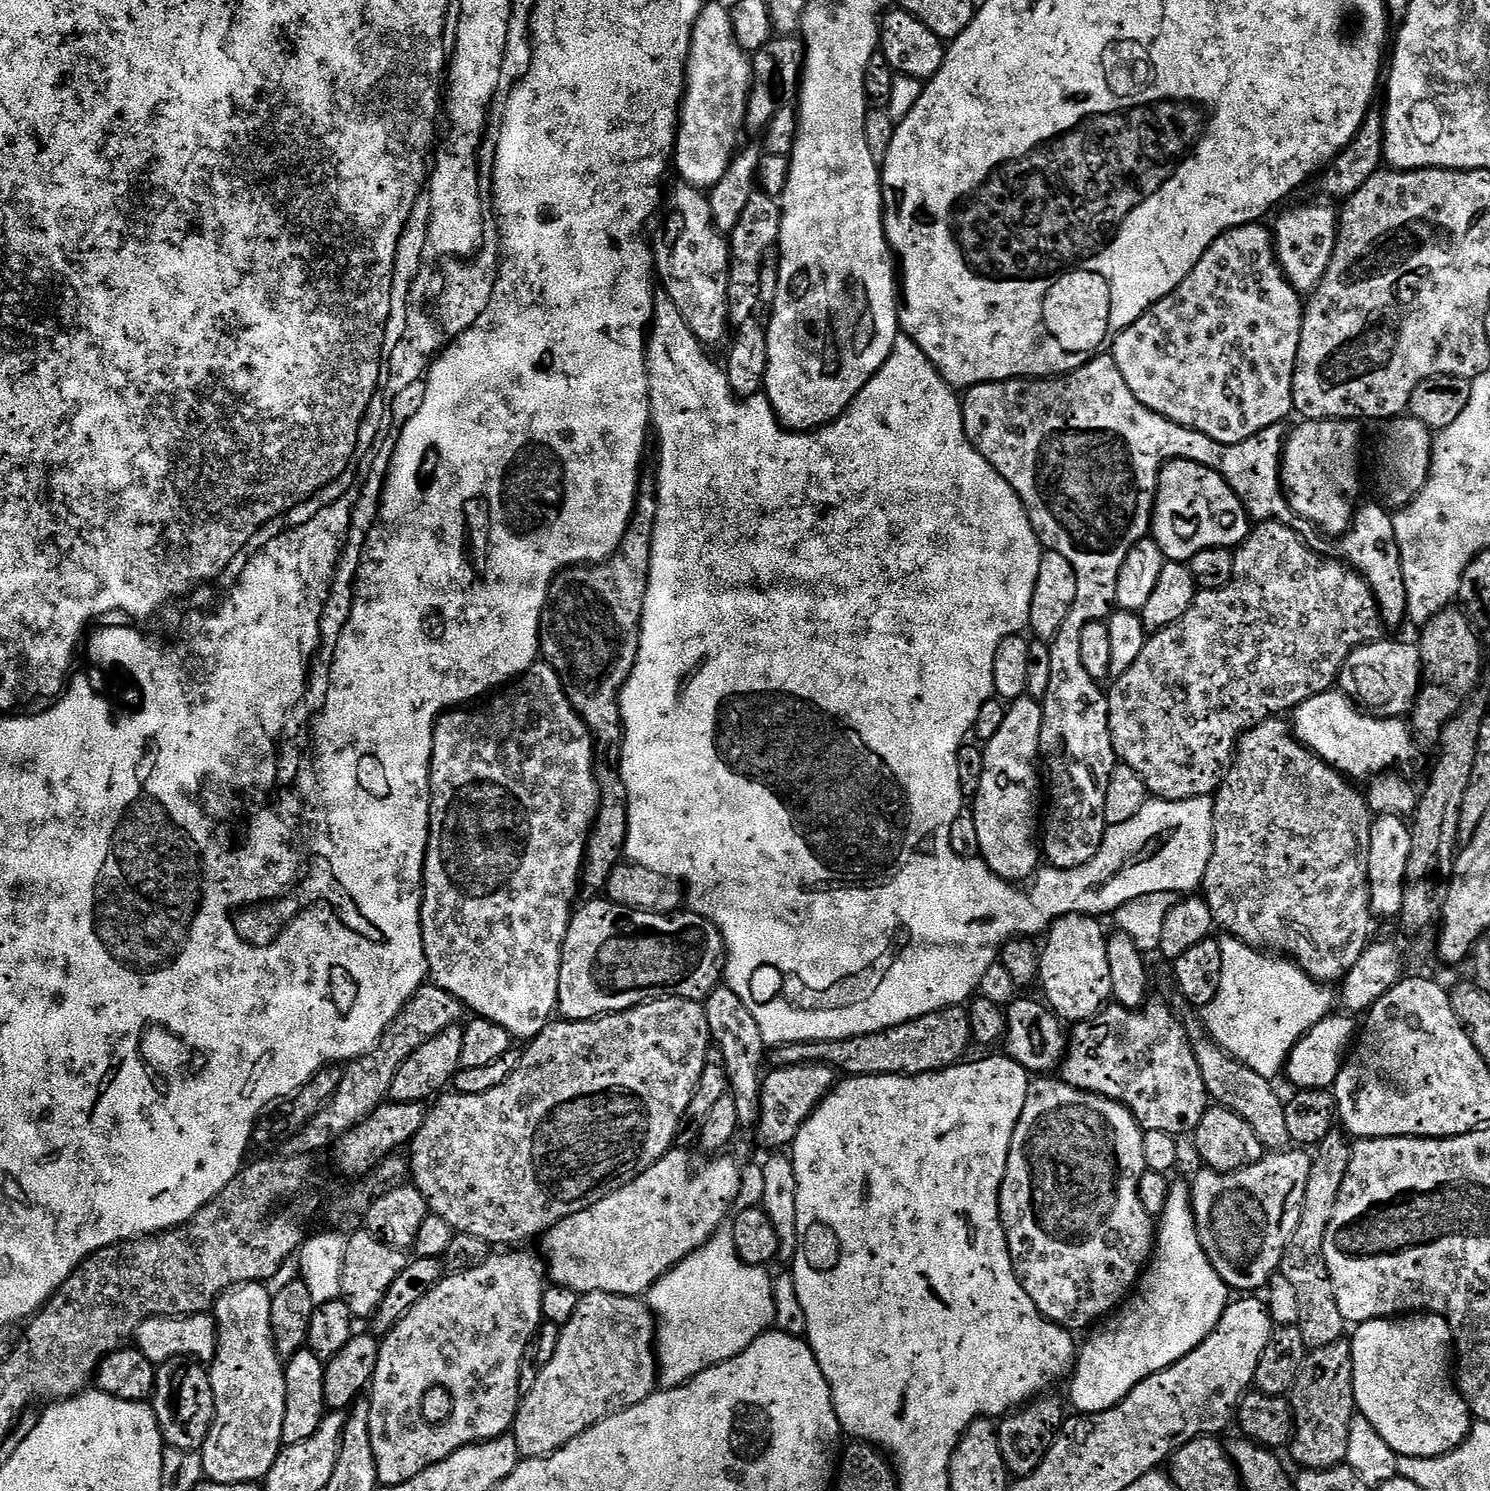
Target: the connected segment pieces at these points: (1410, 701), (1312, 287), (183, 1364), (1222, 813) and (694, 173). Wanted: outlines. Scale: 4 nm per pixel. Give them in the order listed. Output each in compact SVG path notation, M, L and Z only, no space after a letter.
M1381 638L1373 644L1355 648L1350 653L1340 671L1338 688L1361 709L1375 710L1384 718L1404 718L1416 705L1416 695L1420 693L1421 683L1419 647L1415 643L1399 644L1396 640Z
M1304 204L1301 208L1292 208L1289 212L1282 213L1276 220L1276 260L1280 263L1280 269L1284 271L1286 279L1294 286L1294 290L1301 294L1316 291L1332 261L1340 217L1337 209L1332 209L1333 205L1328 204Z
M186 1356L170 1358L156 1370L156 1386L150 1397L152 1408L156 1411L160 1433L164 1435L165 1445L178 1450L191 1452L203 1449L206 1438L212 1433L212 1423L216 1417L214 1406L214 1390L210 1386L209 1369L203 1363Z
M1269 718L1258 726L1245 732L1236 745L1232 762L1224 773L1224 781L1214 793L1214 850L1210 858L1210 866L1206 868L1202 895L1210 906L1212 919L1217 925L1224 927L1229 936L1241 940L1251 948L1267 950L1272 954L1283 954L1293 964L1298 965L1311 980L1317 982L1343 981L1354 962L1362 958L1368 948L1374 917L1370 906L1370 890L1368 889L1368 867L1370 866L1370 830L1374 819L1368 810L1368 801L1351 788L1349 777L1337 768L1331 768L1322 758L1318 758L1305 744L1296 739L1289 721L1284 718Z
M705 3L692 27L688 65L684 75L684 101L680 103L680 123L674 149L674 172L680 175L679 179L683 183L692 188L711 190L718 182L722 182L722 174L726 174L738 148L736 135L744 128L748 82L751 73L752 65L749 57L741 50L734 38L729 5L727 3L725 5Z

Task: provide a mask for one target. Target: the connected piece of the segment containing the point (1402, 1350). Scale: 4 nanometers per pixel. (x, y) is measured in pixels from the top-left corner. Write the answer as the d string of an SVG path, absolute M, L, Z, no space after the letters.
M1408 1314L1403 1318L1358 1324L1353 1332L1356 1333L1351 1333L1350 1339L1354 1354L1356 1412L1382 1434L1386 1446L1399 1457L1430 1458L1454 1451L1468 1437L1474 1417L1456 1387L1452 1331L1446 1318L1435 1314Z

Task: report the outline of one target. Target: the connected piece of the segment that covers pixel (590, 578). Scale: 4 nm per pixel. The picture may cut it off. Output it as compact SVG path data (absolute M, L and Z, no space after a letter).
M651 491L639 493L636 512L618 546L618 550L602 564L566 568L552 579L548 602L540 619L540 656L549 664L564 684L566 698L592 731L597 745L619 745L622 740L620 723L620 692L634 670L640 645L642 602L650 574L650 542L656 517L656 497Z

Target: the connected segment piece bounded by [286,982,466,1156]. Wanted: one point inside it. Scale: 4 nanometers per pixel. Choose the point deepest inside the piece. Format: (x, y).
(366, 1082)

